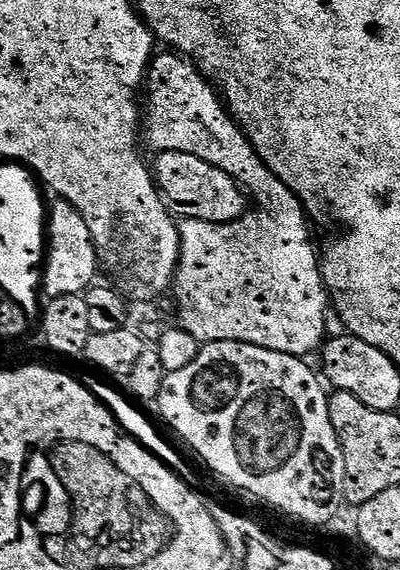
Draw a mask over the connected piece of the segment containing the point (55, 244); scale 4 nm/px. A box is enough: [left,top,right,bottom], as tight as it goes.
[42,206,98,297]

